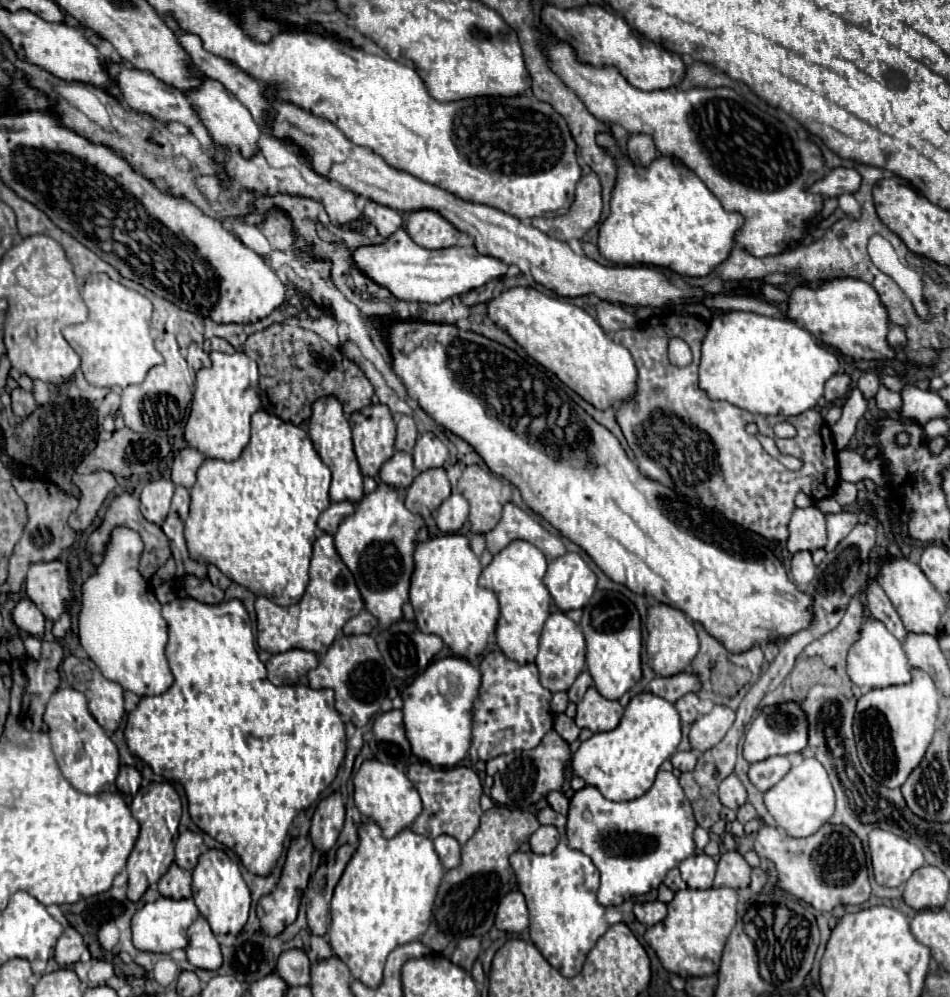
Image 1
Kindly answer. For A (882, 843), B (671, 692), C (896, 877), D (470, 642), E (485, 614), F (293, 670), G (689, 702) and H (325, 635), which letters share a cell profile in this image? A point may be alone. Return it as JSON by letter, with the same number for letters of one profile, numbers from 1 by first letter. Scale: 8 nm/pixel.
{"A":1,"B":2,"C":1,"D":3,"E":3,"F":4,"G":5,"H":6}

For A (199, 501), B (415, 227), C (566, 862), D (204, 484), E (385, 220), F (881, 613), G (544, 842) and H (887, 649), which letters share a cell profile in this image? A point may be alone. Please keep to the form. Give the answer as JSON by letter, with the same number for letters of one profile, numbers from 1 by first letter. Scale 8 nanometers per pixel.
{"A":1,"B":2,"C":3,"D":1,"E":4,"F":5,"G":6,"H":7}

